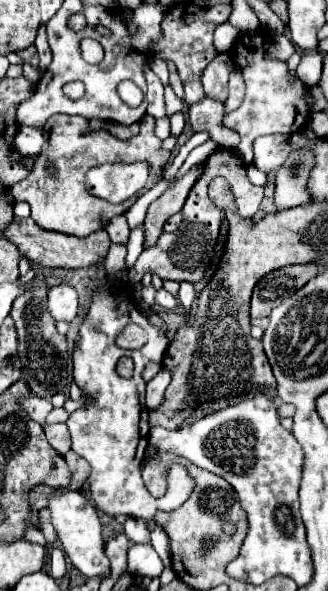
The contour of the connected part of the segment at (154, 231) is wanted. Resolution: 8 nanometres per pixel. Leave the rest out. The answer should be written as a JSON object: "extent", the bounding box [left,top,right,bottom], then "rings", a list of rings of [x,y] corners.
{"extent":[143,165,201,249],"rings":[[[201,165],[189,169],[173,185],[173,189],[167,189],[155,203],[151,203],[151,207],[149,207],[147,215],[145,215],[145,223],[143,223],[145,225],[145,243],[143,243],[145,249],[149,249],[149,247],[153,247],[157,243],[159,235],[163,233],[165,221],[171,215],[175,215],[175,213],[181,211],[181,207],[183,207],[189,191],[191,191],[191,187],[193,187],[193,183],[197,181],[199,175],[201,175]]]}

